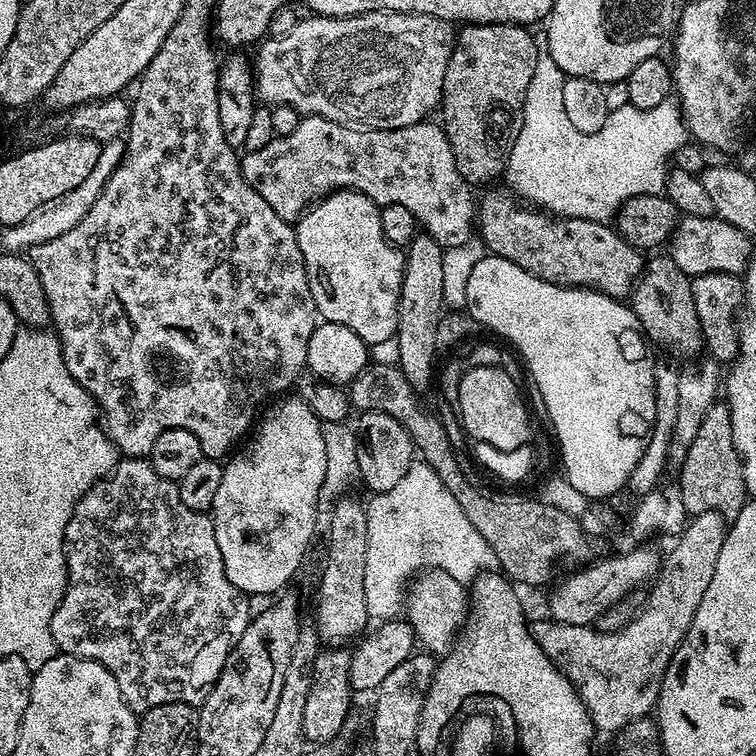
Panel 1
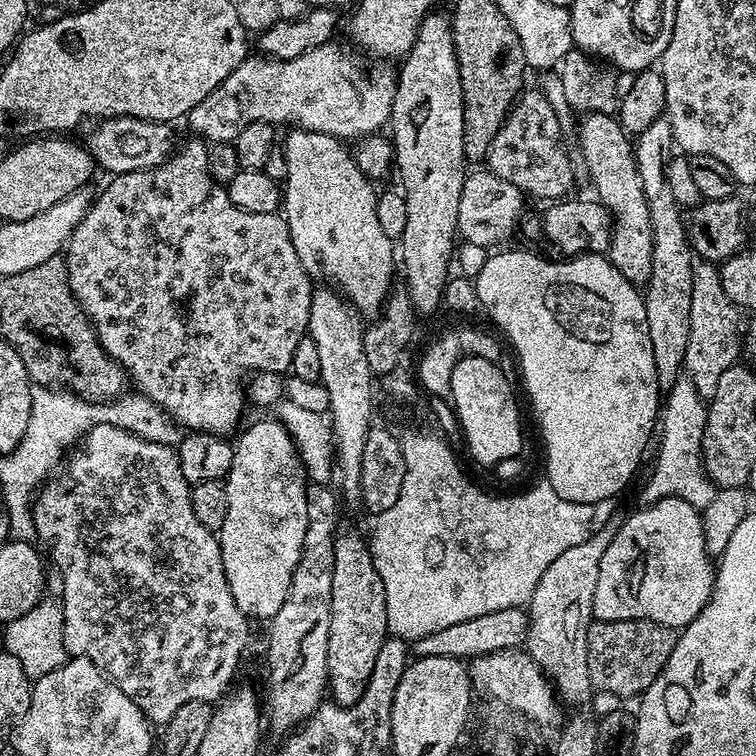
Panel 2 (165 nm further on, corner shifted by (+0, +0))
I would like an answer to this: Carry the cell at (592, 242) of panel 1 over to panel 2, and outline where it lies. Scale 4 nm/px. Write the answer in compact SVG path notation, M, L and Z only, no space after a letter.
M489 170L482 172L469 171L464 178L462 198L458 198L458 226L456 231L459 239L465 244L473 244L479 248L491 249L492 244L500 244L513 231L517 231L525 211L525 193L518 186L506 182Z

